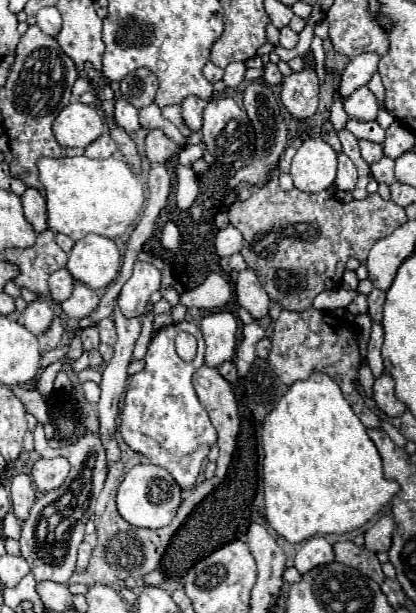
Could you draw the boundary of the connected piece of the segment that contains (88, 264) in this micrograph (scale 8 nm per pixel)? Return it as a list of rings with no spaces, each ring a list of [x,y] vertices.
[[[89,234],[81,238],[69,252],[67,270],[85,286],[99,290],[115,282],[121,268],[121,252],[115,240]]]

